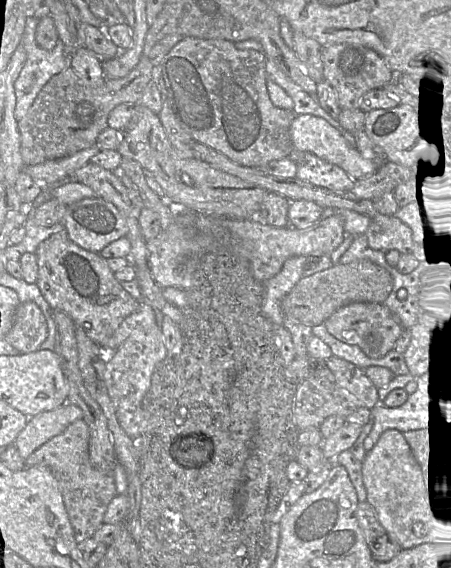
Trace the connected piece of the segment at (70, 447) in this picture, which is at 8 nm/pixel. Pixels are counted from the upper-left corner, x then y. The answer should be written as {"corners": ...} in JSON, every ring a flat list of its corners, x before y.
{"corners":[[82,420,71,423,63,433,51,438,25,460,25,467,40,465,48,468,58,482,77,543,93,537,104,523,104,514,117,495,113,472,95,469,89,459,88,425]]}

